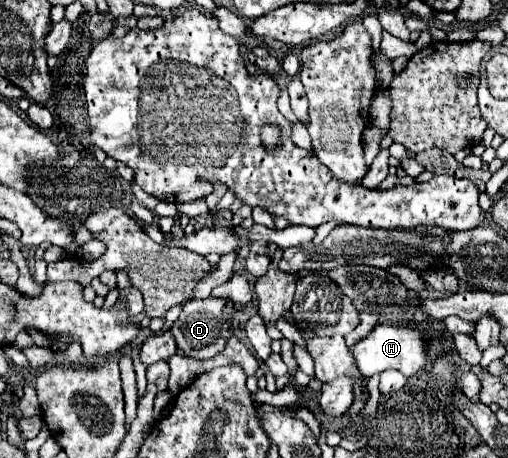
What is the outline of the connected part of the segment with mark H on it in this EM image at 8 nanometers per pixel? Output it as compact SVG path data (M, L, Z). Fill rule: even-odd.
M382 323L366 339L362 339L358 347L354 347L354 359L364 377L372 377L374 373L382 373L386 369L396 369L406 377L410 377L428 367L428 345L434 339L446 339L446 335L432 329L422 333L420 329L414 327L396 327L396 325Z

